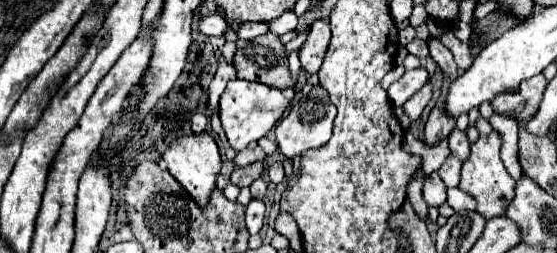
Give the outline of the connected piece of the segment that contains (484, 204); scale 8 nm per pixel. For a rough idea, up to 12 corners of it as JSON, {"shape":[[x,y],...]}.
{"shape":[[497,131],[471,143],[459,189],[485,219],[505,215],[515,179]]}

